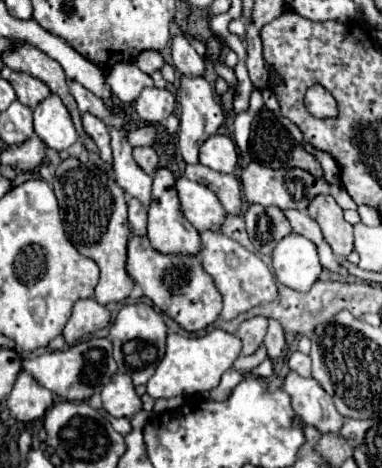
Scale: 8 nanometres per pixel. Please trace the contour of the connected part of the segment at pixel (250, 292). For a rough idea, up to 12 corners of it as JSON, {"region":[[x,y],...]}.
{"region":[[200,235],[222,319],[272,301],[266,263],[226,235]]}

